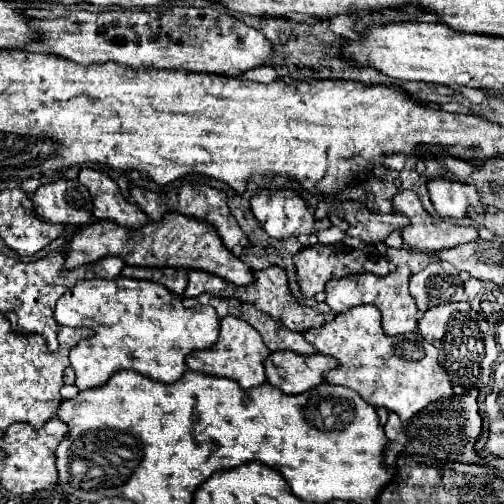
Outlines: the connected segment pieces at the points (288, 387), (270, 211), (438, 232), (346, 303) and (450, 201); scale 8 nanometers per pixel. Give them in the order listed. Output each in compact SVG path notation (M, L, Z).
M284 350L272 352L264 362L264 368L272 386L280 388L284 394L302 394L320 386L324 372L338 368L338 360L324 354L312 354L304 358L296 352Z
M260 190L252 196L250 200L252 204L252 212L256 216L256 220L262 224L262 228L266 230L268 236L272 238L290 238L290 236L298 236L298 234L314 234L319 230L328 229L332 226L332 223L328 218L321 220L314 220L312 212L308 210L306 202L296 196L292 190Z
M402 190L394 196L396 212L404 214L410 224L402 230L404 242L416 252L436 254L440 250L478 240L474 226L460 226L448 220L434 220L420 204L412 190Z
M396 268L388 276L374 276L374 274L356 274L346 276L340 280L330 280L326 284L326 304L336 312L346 312L352 306L360 304L374 304L382 314L382 328L386 334L406 334L414 332L418 328L418 308L408 292L408 280L410 280L408 268Z
M434 178L428 182L428 192L440 218L466 218L468 208L474 208L478 214L484 212L478 192L470 184L452 178Z

